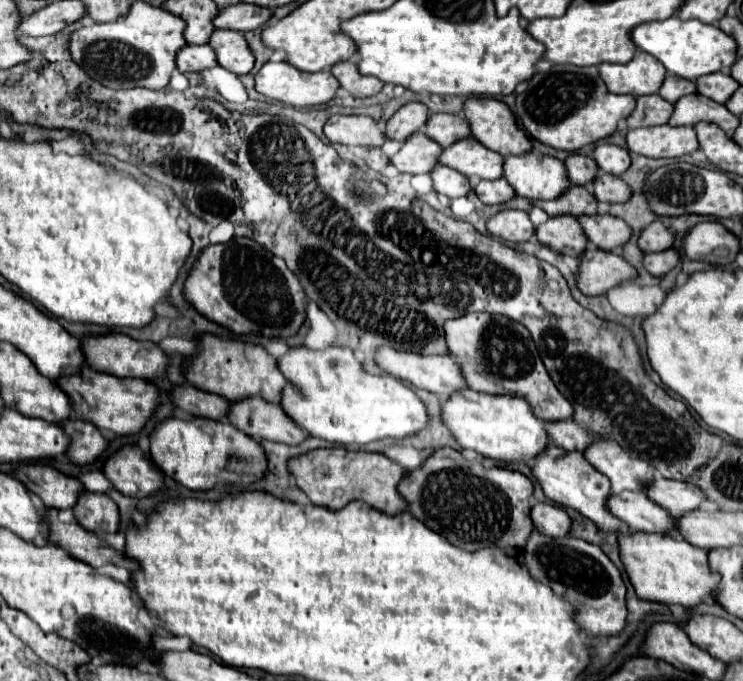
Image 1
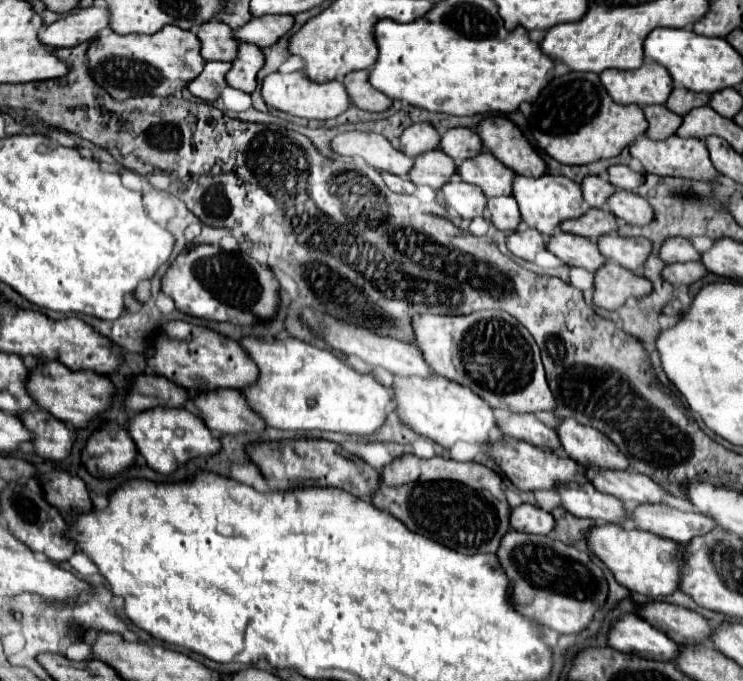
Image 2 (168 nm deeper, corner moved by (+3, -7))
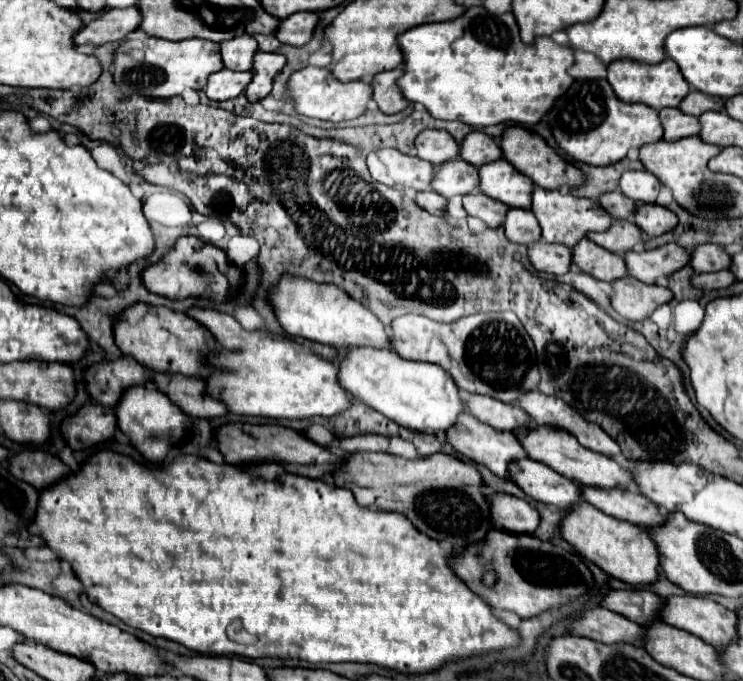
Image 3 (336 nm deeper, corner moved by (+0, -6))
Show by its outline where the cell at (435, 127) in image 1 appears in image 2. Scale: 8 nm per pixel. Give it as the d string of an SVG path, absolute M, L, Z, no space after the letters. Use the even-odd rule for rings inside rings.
M451 128L441 136L441 150L457 164L483 150L481 138L471 128Z

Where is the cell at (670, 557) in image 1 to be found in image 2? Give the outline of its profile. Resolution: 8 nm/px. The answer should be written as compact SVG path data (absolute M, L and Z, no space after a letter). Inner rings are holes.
M595 524L589 528L589 550L611 570L615 580L631 592L651 598L673 594L679 588L683 562L675 558L675 542L645 530L625 530L617 524Z

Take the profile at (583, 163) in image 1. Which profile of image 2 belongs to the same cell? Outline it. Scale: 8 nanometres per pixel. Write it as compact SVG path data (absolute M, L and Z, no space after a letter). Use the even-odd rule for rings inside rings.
M587 176L581 184L581 190L583 190L583 198L589 206L593 208L599 208L607 202L607 198L617 190L613 184L605 182L605 178L601 176Z

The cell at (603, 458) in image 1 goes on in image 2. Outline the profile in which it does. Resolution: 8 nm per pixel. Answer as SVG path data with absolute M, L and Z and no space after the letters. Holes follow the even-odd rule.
M557 418L555 428L561 436L561 446L565 448L567 456L577 460L579 464L593 464L617 470L625 470L629 466L619 448L595 428L583 426L573 418Z

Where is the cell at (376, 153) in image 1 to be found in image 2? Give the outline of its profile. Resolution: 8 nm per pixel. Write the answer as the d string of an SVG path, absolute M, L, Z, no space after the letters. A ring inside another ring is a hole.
M381 174L381 176L385 180L385 184L397 194L413 194L415 192L415 184L405 176L393 176L393 174Z

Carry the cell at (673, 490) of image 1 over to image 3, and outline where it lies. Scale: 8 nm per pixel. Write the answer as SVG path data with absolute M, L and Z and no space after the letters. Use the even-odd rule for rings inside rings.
M532 427L532 431L518 431L520 443L528 447L528 457L548 465L550 469L558 471L560 475L568 475L580 485L586 487L600 487L600 489L630 489L634 485L632 471L616 463L614 459L608 459L606 455L588 451L586 447L580 447L572 435L566 435L566 431L552 431L550 427Z

